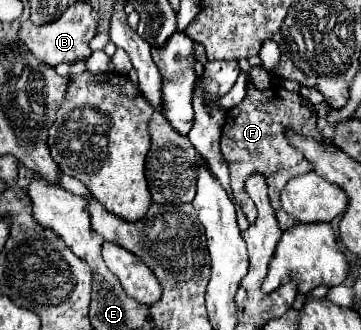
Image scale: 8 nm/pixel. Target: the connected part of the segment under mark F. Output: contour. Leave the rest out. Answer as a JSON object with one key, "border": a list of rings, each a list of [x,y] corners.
{"border":[[[272,85],[270,89],[264,89],[264,91],[260,91],[256,87],[248,87],[242,103],[226,113],[226,125],[222,129],[222,155],[230,167],[234,201],[242,207],[246,219],[250,223],[254,223],[257,208],[248,199],[248,193],[244,191],[244,183],[254,173],[264,175],[266,183],[270,185],[270,203],[276,211],[276,219],[278,219],[278,225],[282,231],[296,225],[296,219],[280,207],[280,191],[284,189],[284,185],[290,179],[312,171],[312,163],[294,145],[288,143],[286,133],[284,133],[286,129],[300,133],[304,137],[314,137],[316,141],[322,141],[322,135],[316,129],[314,107],[298,93],[286,91],[282,85]]]}

